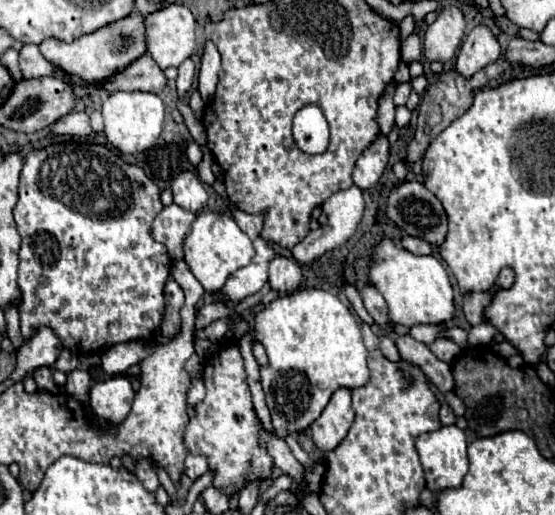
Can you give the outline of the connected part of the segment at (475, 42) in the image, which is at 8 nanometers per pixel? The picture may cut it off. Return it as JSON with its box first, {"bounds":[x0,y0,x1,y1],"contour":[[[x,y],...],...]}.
{"bounds":[456,26,502,78],"contour":[[[476,26],[464,40],[456,58],[456,72],[464,78],[474,76],[478,70],[502,56],[496,36],[486,26]]]}

